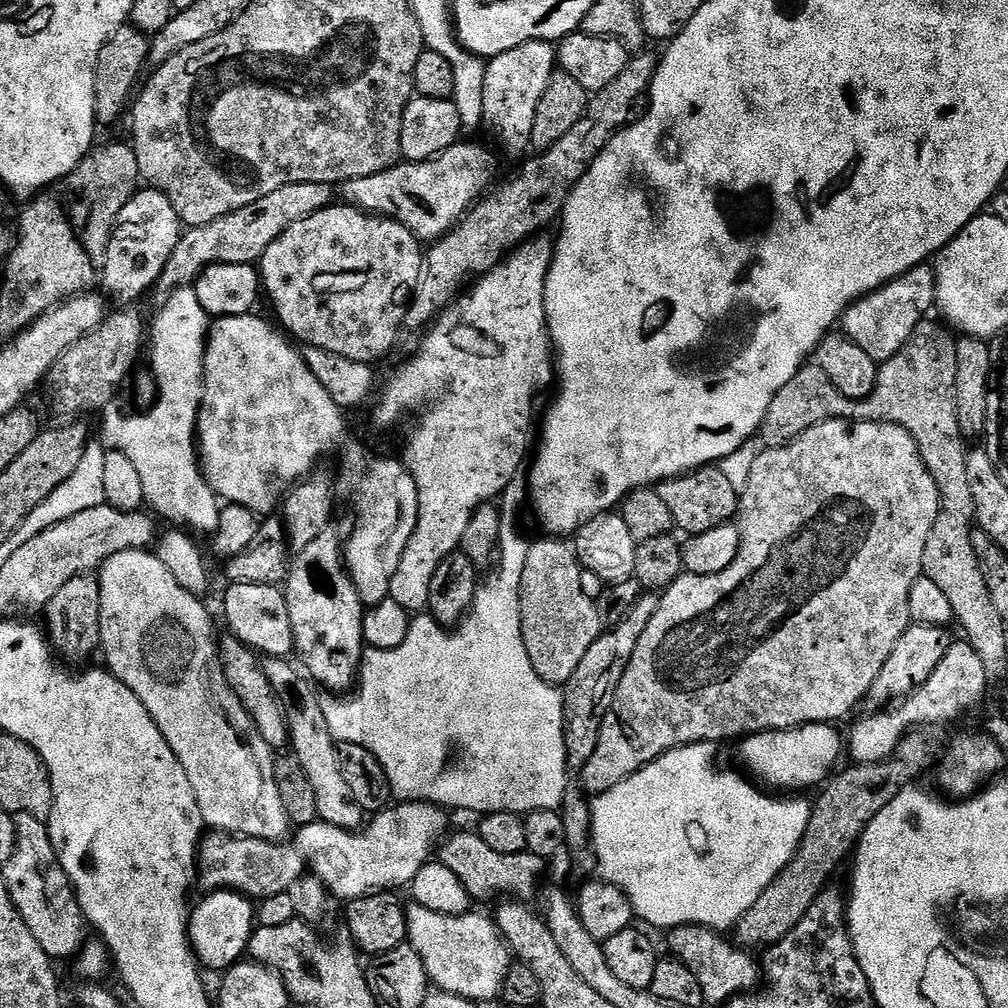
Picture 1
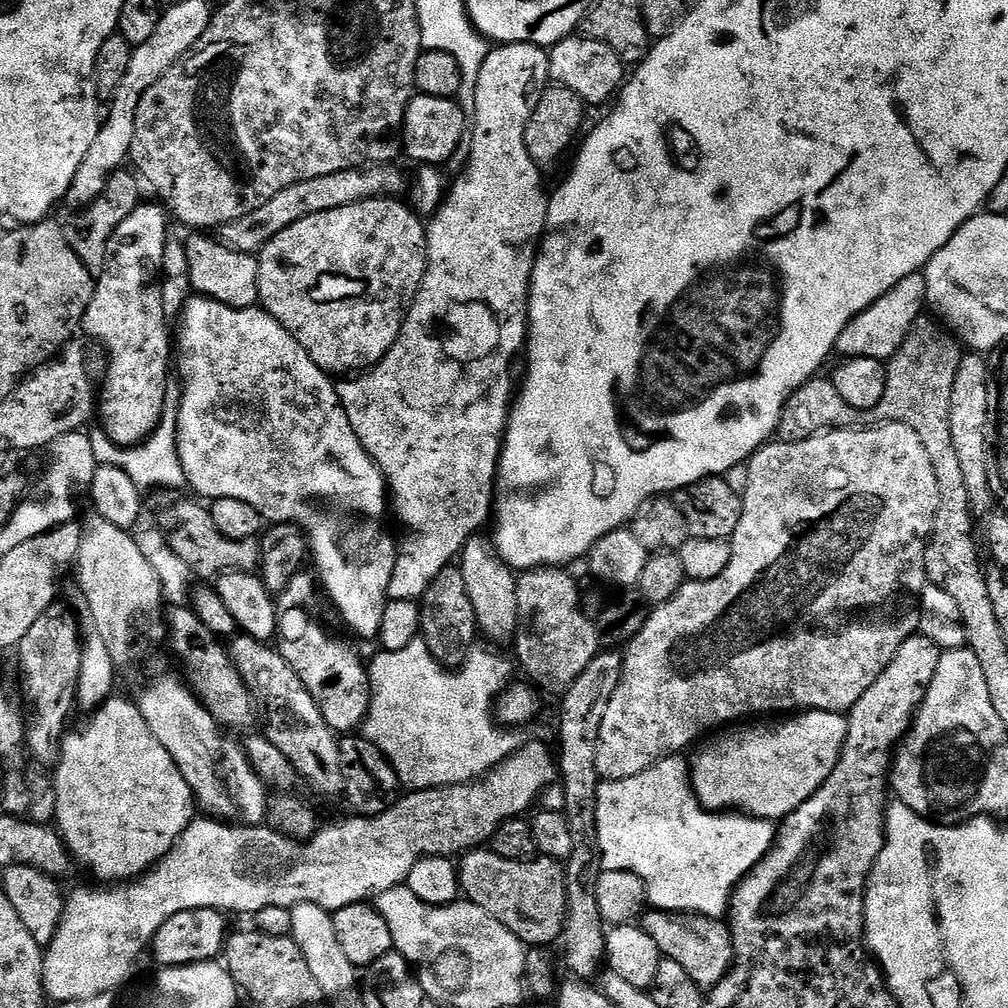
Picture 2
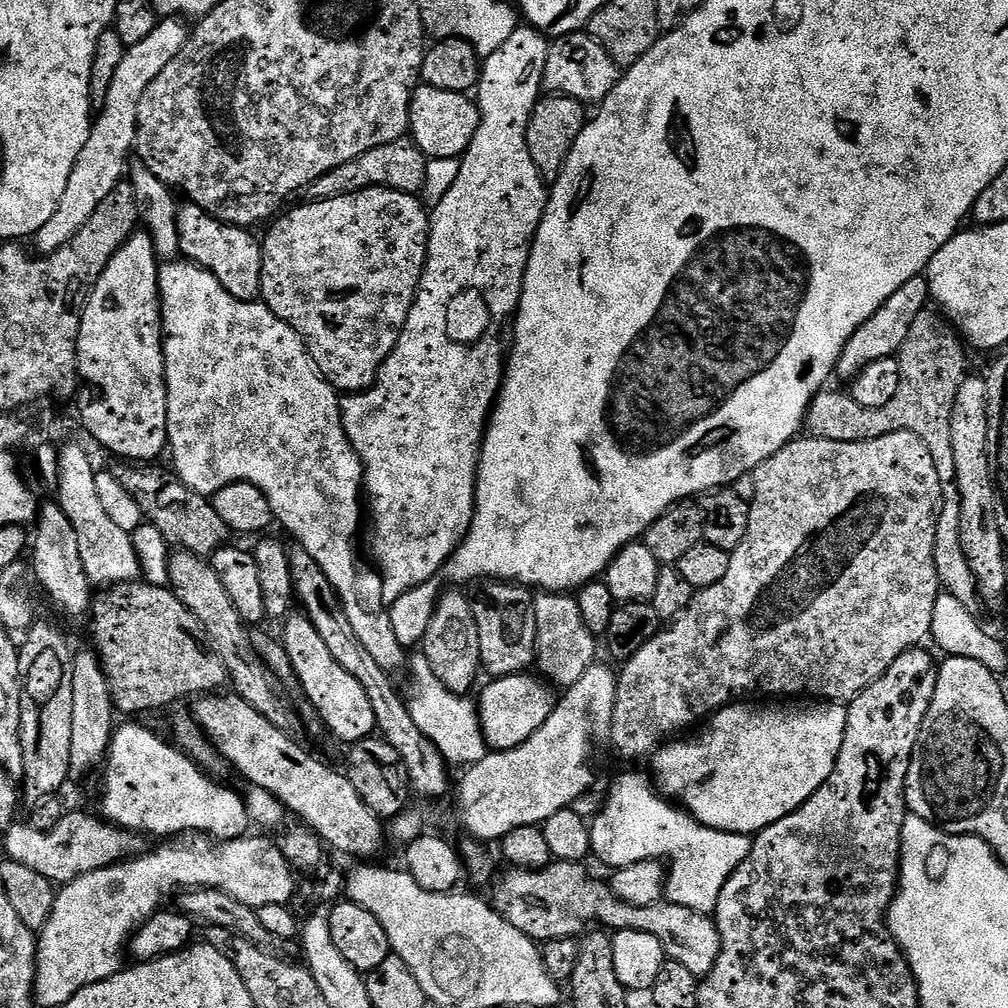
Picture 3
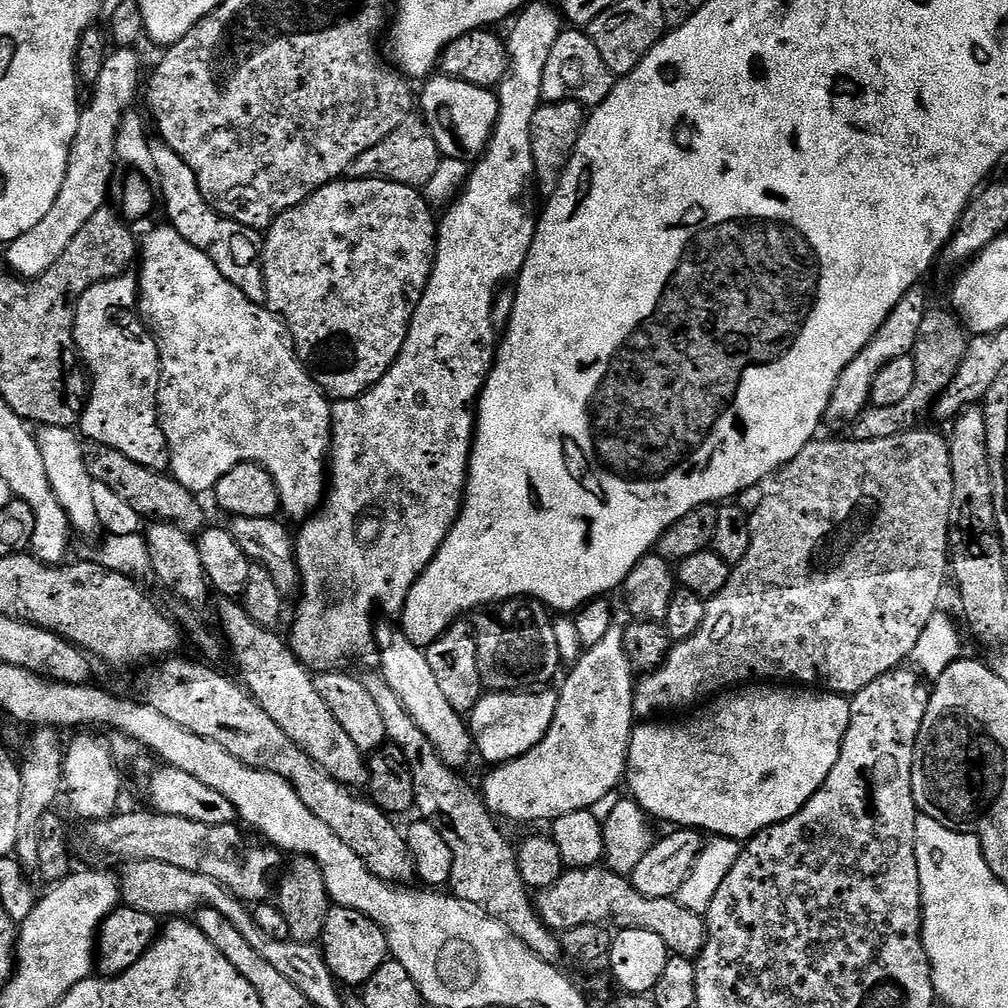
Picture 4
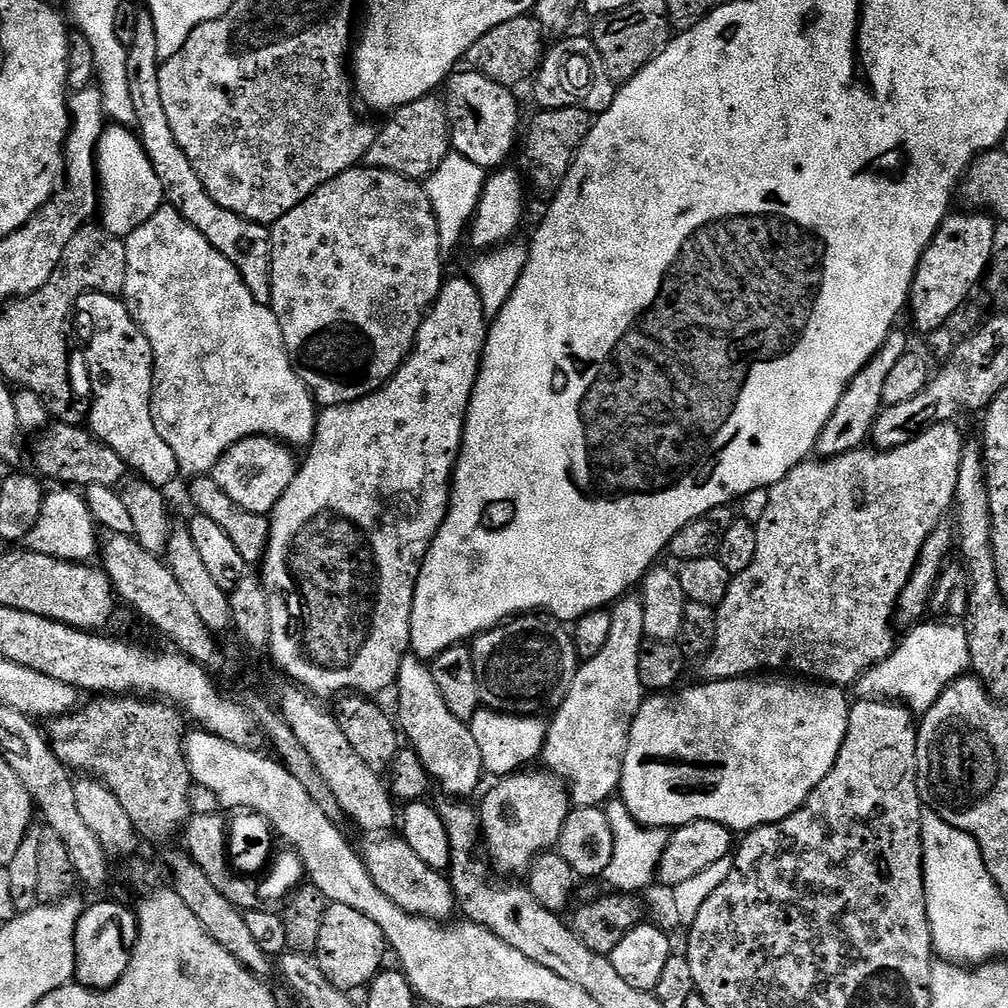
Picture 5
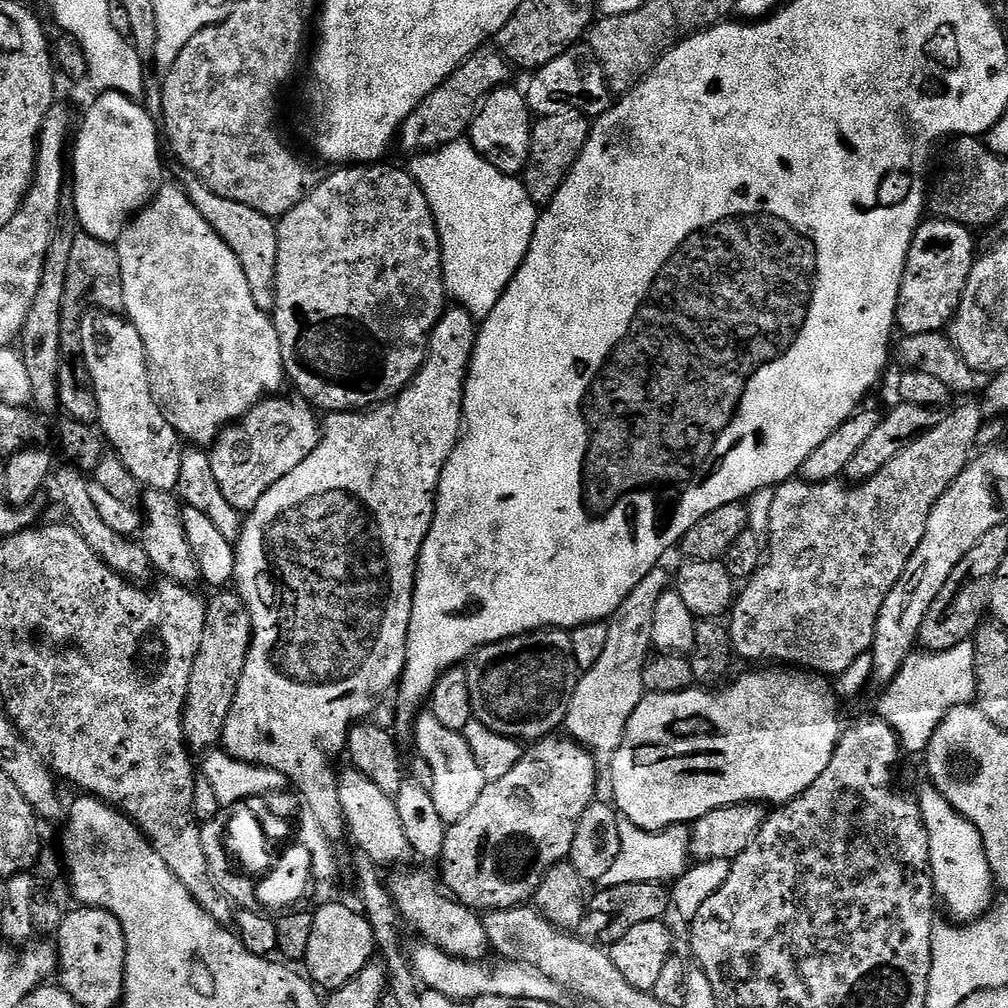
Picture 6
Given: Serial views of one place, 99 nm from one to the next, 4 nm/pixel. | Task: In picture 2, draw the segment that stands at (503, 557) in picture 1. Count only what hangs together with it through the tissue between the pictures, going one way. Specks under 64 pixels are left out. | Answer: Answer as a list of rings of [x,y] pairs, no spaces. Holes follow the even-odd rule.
[[[423,638],[412,640],[410,646],[402,646],[402,650],[394,650],[393,652],[380,650],[377,651],[377,653],[377,656],[372,660],[372,664],[370,660],[370,663],[367,665],[368,685],[372,691],[372,697],[370,698],[368,716],[362,725],[362,734],[367,740],[374,742],[374,746],[378,746],[378,750],[382,750],[382,754],[394,766],[401,785],[403,785],[405,789],[419,790],[422,788],[439,788],[449,784],[470,784],[473,780],[487,776],[492,769],[504,763],[512,753],[522,747],[522,740],[516,737],[519,735],[517,735],[515,731],[501,726],[494,715],[494,705],[500,693],[508,687],[510,681],[513,679],[511,666],[508,665],[498,653],[473,650],[468,653],[466,663],[460,665],[460,667],[455,670],[442,667],[434,658],[434,654],[430,654],[430,650],[426,646],[426,642]]]

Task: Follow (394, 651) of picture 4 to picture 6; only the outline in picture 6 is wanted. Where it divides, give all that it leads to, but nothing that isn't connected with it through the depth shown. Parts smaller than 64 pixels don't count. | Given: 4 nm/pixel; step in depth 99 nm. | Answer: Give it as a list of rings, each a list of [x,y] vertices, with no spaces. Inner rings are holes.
[[[424,710],[417,715],[414,721],[416,728],[416,752],[426,762],[430,762],[430,770],[434,770],[434,788],[431,791],[434,806],[444,825],[456,824],[474,807],[478,797],[487,786],[489,780],[482,774],[482,766],[478,766],[476,755],[466,742],[463,732],[446,730],[442,722],[432,715],[431,711]]]

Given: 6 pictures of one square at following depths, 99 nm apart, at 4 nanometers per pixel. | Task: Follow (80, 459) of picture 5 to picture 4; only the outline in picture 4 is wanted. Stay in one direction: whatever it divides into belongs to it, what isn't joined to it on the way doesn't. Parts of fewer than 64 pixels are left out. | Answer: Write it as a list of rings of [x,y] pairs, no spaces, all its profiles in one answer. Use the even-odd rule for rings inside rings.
[[[89,443],[86,459],[88,473],[92,479],[102,482],[102,486],[110,486],[114,494],[119,494],[128,505],[138,510],[140,517],[166,524],[177,524],[182,530],[193,534],[199,533],[205,527],[204,508],[196,501],[199,500],[197,493],[186,490],[186,486],[182,486],[168,472],[150,470],[134,462],[134,458],[126,458],[126,454],[101,444]]]

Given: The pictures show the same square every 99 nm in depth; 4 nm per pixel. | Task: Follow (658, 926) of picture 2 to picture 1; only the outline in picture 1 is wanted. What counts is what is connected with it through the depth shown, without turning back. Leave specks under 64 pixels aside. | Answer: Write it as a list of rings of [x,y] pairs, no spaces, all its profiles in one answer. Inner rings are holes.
[[[687,924],[681,928],[671,929],[667,933],[668,948],[673,957],[681,960],[698,978],[698,986],[702,986],[704,1004],[722,1006],[735,996],[745,995],[757,987],[762,980],[761,967],[751,960],[749,953],[743,947],[735,946],[731,939],[723,940],[719,931],[711,928],[700,928],[696,924]]]

